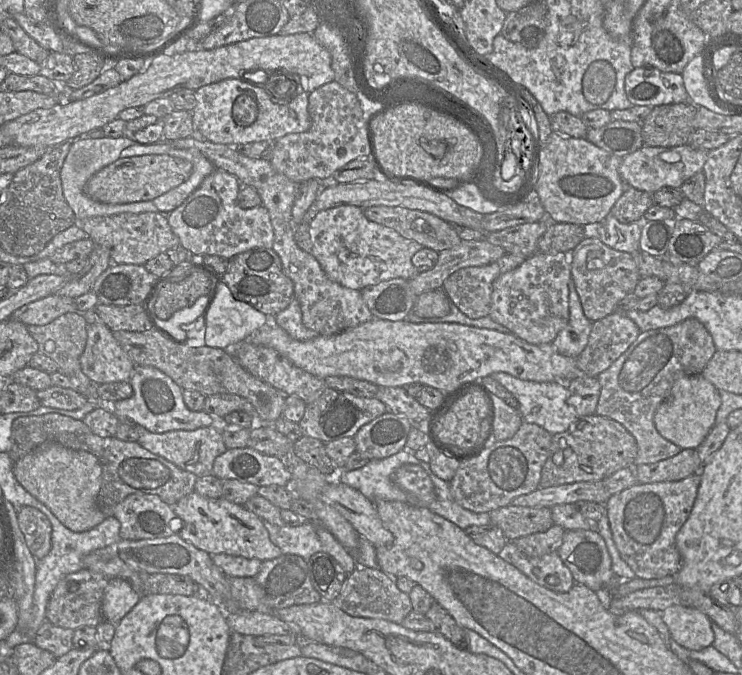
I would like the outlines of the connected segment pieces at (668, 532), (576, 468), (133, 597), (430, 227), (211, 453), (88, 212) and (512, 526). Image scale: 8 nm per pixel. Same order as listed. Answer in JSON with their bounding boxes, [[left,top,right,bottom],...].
[[605,473,700,579],[540,414,636,488],[102,577,141,623],[363,206,462,252],[133,423,227,477],[60,136,158,220],[491,505,553,541]]

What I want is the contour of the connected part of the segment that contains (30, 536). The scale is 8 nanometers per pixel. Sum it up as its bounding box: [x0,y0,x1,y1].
[17,506,52,558]

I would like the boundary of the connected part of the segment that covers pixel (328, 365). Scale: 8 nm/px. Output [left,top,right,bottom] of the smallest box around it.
[245,318,585,396]

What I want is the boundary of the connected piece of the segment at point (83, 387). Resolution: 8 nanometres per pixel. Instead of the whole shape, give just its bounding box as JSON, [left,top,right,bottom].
[27,312,100,401]

